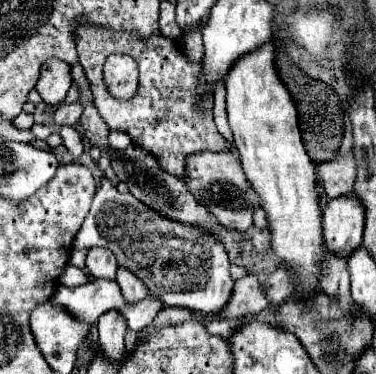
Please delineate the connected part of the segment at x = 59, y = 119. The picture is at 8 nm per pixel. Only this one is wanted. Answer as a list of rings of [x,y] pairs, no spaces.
[[[75,102],[75,104],[61,106],[61,108],[55,112],[53,120],[55,120],[55,124],[57,124],[59,128],[63,128],[63,126],[73,126],[75,120],[79,120],[79,116],[81,116],[81,104]]]

